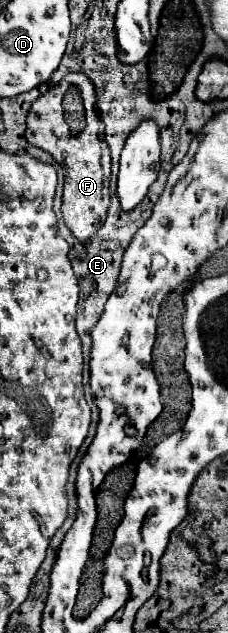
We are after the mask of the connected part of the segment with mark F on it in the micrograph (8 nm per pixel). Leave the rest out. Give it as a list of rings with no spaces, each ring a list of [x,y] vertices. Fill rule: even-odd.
[[[71,73],[41,95],[27,115],[27,143],[47,151],[61,165],[65,175],[63,187],[63,221],[79,243],[87,243],[107,219],[111,203],[109,181],[111,181],[111,157],[103,135],[103,123],[95,109],[93,83],[83,73]]]

